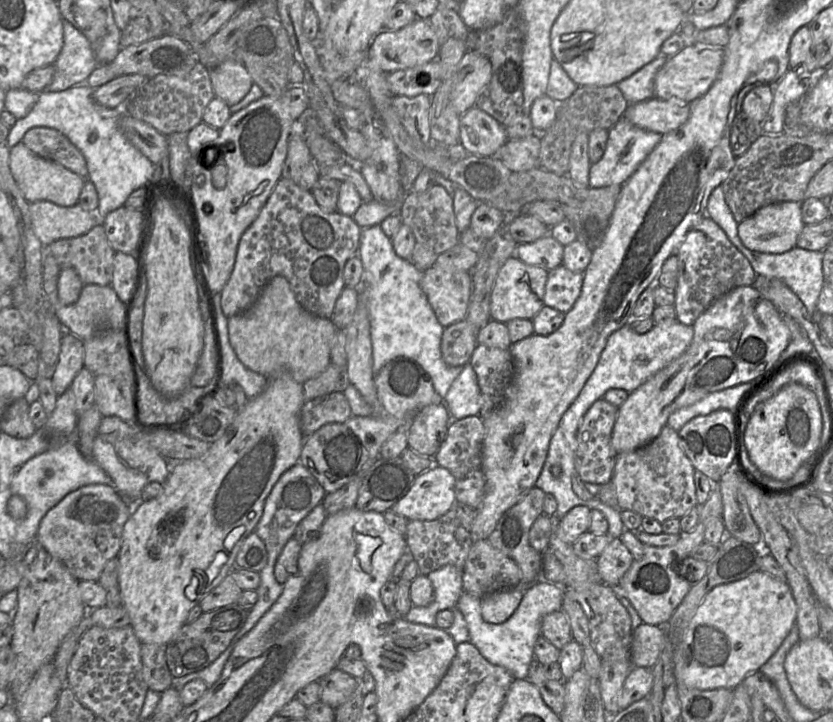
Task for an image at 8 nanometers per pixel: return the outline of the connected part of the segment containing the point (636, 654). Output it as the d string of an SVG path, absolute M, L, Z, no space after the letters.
M641 623L632 630L631 663L634 667L652 668L663 647L663 630Z

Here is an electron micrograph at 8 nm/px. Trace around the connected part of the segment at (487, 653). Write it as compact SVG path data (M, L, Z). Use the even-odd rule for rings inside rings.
M539 580L527 586L523 598L508 620L500 624L484 621L481 615L482 597L462 592L456 609L458 609L468 626L470 642L479 650L481 655L490 663L505 668L514 679L527 679L532 661L534 646L541 636L541 623L545 615L562 609L564 586Z

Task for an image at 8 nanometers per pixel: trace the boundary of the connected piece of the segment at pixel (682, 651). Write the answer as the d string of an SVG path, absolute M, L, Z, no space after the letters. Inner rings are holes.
M755 571L747 577L712 588L691 618L684 635L675 648L674 675L688 688L712 690L735 689L751 673L759 671L777 651L795 625L797 606L787 582Z

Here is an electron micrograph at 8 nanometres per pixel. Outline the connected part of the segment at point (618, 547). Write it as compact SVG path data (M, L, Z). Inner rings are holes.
M610 538L596 559L597 578L617 588L621 578L634 562L633 556L619 538Z

